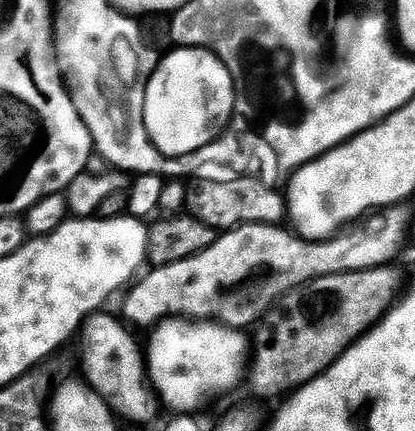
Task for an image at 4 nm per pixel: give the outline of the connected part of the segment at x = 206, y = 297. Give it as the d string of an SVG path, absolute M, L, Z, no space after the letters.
M273 223L241 224L221 233L196 257L151 269L142 282L131 287L125 321L148 328L168 317L188 317L246 330L259 323L279 298L307 287L317 278L390 264L381 229L362 237L344 232L325 241L305 240L286 230Z

